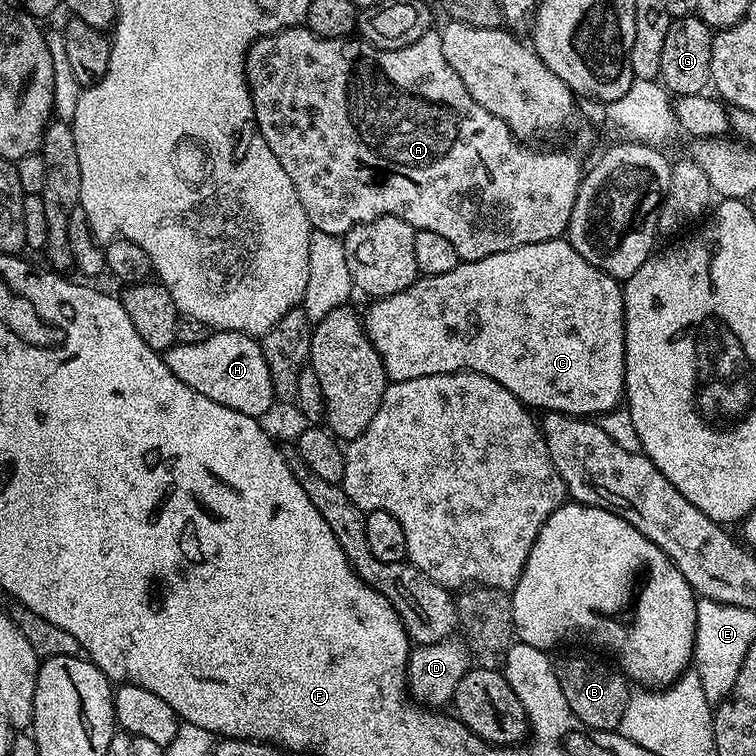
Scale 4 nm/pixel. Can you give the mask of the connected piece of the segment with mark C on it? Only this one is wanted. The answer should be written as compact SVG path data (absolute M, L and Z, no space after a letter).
M567 239L547 240L537 244L518 246L514 250L502 250L502 254L490 254L486 258L466 260L454 270L446 270L446 274L420 276L406 290L393 296L382 296L371 301L368 313L363 313L364 328L368 331L374 350L384 363L389 381L422 378L447 372L477 372L486 378L494 378L510 394L517 396L529 409L544 412L565 412L567 416L577 418L598 418L613 408L621 407L625 399L624 375L626 374L626 334L624 333L624 289L621 281L610 274L590 266L578 250L574 250Z

